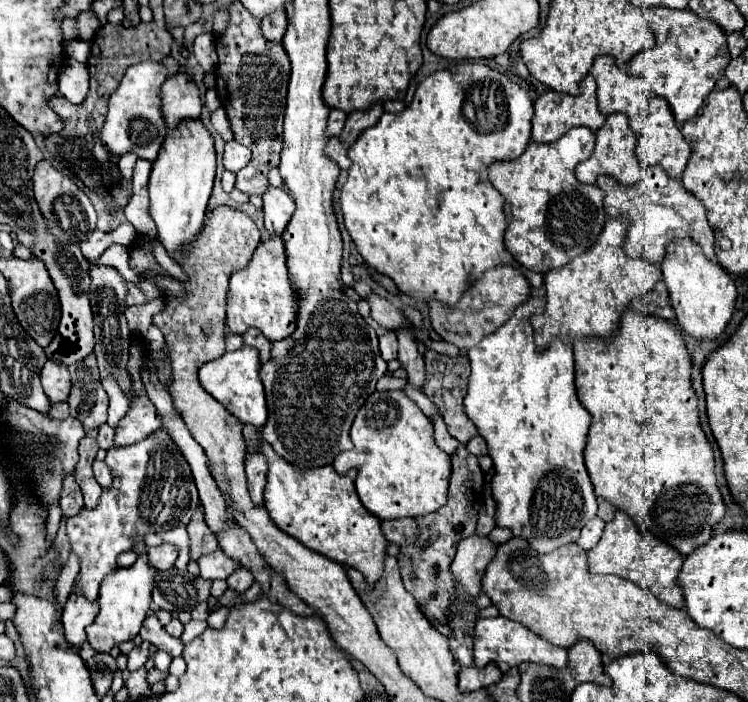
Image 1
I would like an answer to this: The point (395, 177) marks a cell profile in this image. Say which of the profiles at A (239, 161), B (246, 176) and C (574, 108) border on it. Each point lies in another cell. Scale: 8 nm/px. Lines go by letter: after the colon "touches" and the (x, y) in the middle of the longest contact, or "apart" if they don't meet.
A: apart
B: apart
C: touches (531, 120)

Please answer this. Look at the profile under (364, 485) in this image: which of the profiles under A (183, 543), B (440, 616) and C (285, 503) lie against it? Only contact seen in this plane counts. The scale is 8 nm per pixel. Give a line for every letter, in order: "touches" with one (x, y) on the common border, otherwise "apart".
A: apart
B: touches (450, 470)
C: touches (356, 490)

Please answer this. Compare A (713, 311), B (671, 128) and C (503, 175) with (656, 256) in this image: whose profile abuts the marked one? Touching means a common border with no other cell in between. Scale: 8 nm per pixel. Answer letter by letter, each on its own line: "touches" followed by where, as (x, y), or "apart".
A: touches (693, 240)
B: touches (664, 169)
C: touches (603, 198)

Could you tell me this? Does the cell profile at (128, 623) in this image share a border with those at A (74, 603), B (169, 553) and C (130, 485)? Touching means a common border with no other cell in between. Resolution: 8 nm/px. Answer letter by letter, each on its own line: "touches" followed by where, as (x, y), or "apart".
A: touches (93, 620)
B: touches (149, 563)
C: touches (101, 583)

